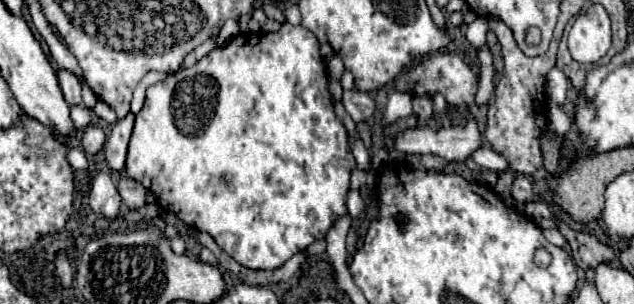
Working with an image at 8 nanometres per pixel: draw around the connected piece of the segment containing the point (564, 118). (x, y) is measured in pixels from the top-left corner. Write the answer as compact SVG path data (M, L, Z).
M557 105L549 107L547 119L549 119L549 127L551 127L555 133L559 133L559 135L565 135L565 133L571 129L571 123L573 123L573 119L571 119L561 107L557 107Z

